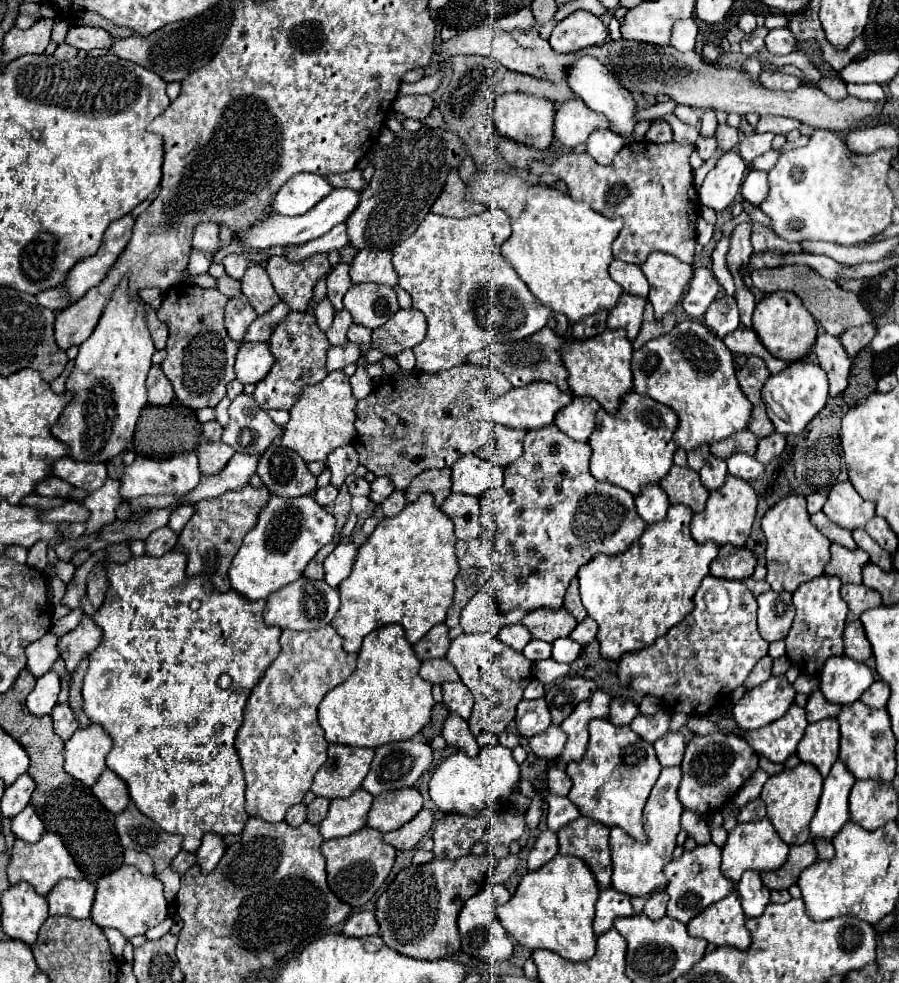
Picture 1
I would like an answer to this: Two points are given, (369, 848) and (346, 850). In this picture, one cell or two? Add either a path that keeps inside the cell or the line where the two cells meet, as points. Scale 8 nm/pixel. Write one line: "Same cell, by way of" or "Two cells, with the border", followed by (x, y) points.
Same cell, by way of (358, 855)

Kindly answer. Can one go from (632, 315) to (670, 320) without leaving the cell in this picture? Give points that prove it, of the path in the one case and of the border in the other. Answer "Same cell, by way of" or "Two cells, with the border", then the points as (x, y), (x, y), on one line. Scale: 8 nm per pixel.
Two cells, with the border (632, 341), (634, 341), (636, 339), (636, 336), (638, 336), (638, 334), (640, 333), (640, 328), (643, 322), (644, 308), (647, 301)

